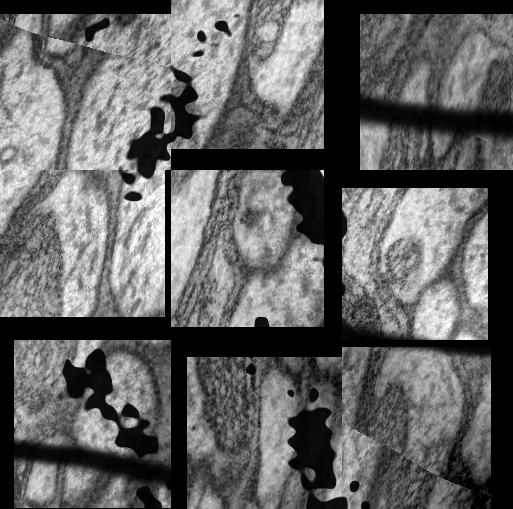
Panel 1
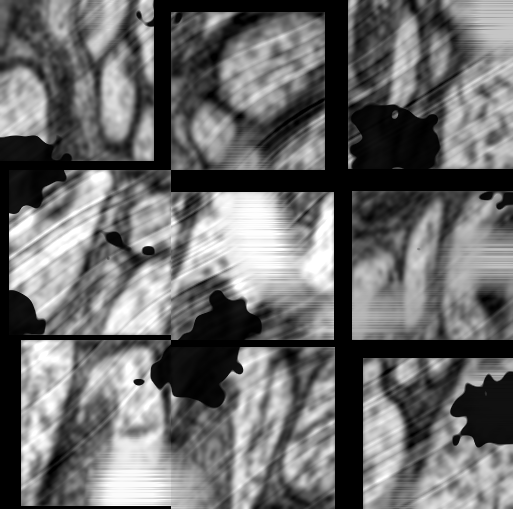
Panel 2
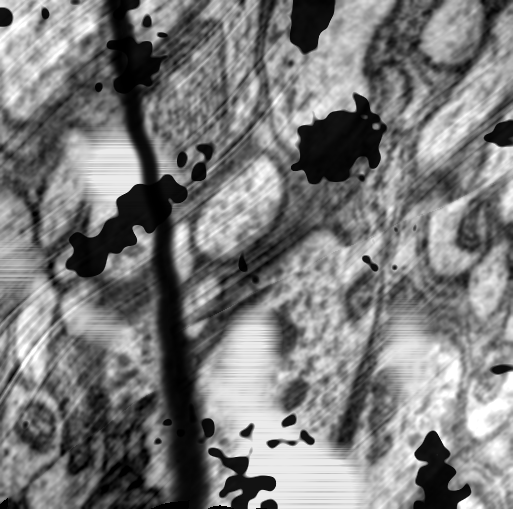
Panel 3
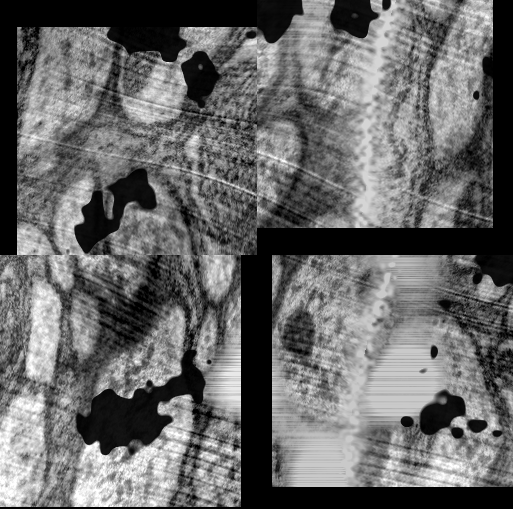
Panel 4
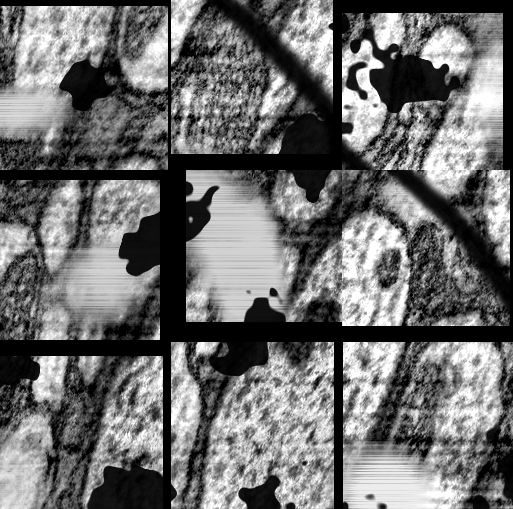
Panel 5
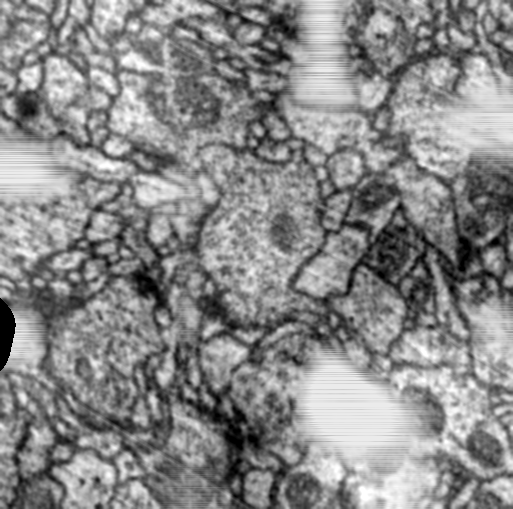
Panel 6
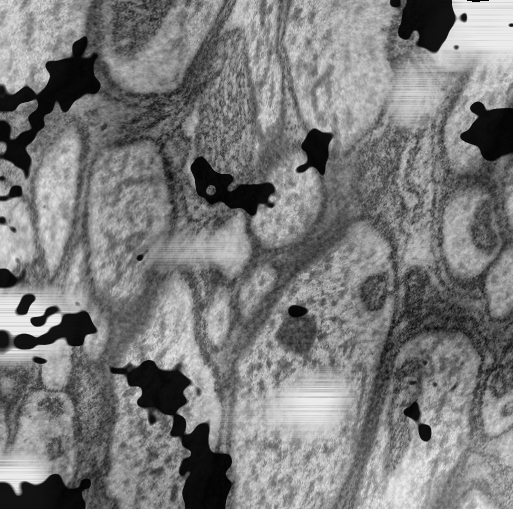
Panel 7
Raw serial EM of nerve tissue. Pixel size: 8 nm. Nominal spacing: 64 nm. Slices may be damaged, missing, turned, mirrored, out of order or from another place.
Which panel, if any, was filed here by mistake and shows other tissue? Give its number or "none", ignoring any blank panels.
6

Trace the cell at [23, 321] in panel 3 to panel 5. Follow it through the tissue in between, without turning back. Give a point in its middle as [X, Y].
[49, 385]

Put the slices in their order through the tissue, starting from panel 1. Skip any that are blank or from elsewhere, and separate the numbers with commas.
1, 2, 5, 4, 7, 3

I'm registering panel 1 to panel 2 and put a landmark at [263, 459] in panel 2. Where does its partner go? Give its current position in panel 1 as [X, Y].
[94, 267]

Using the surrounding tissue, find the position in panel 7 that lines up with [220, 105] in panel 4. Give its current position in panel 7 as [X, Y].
[217, 80]

